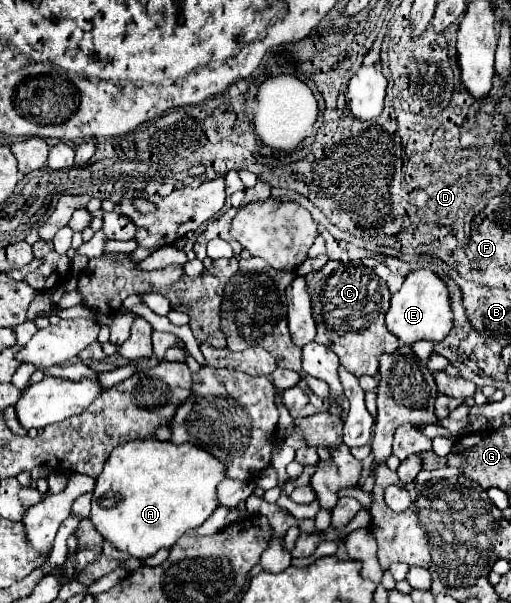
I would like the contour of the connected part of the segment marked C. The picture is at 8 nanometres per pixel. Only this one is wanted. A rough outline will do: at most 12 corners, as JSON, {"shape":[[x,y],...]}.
{"shape":[[328,261],[310,277],[316,343],[354,375],[398,349],[386,283]]}

